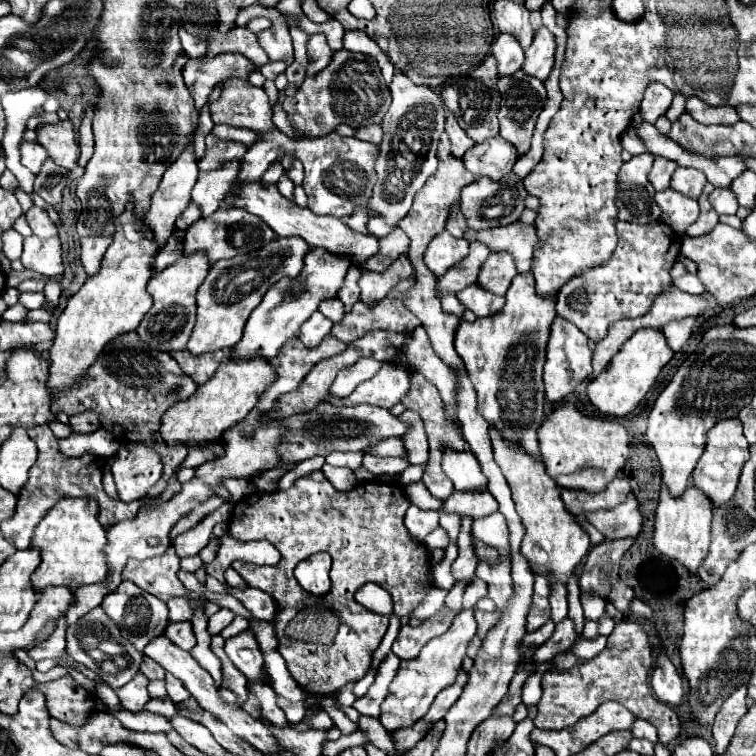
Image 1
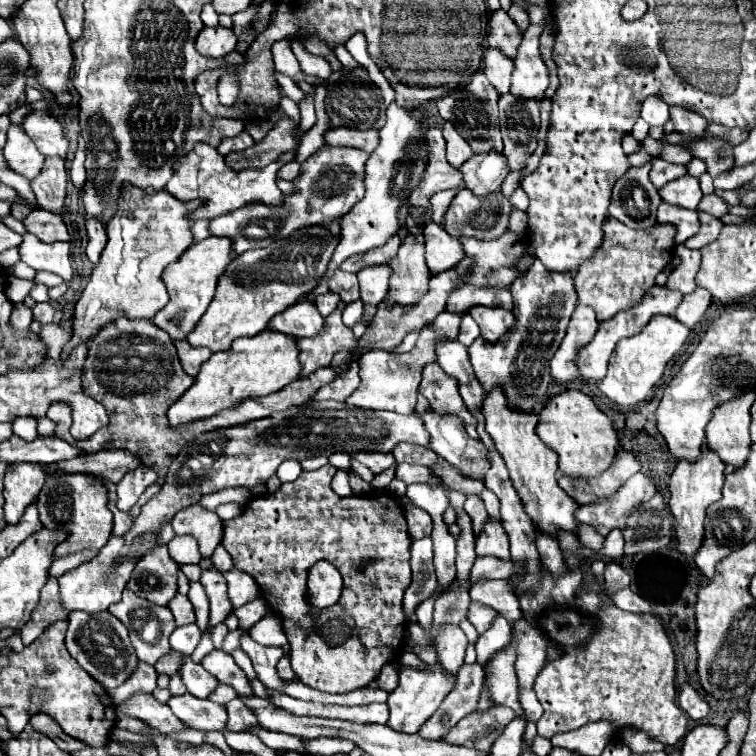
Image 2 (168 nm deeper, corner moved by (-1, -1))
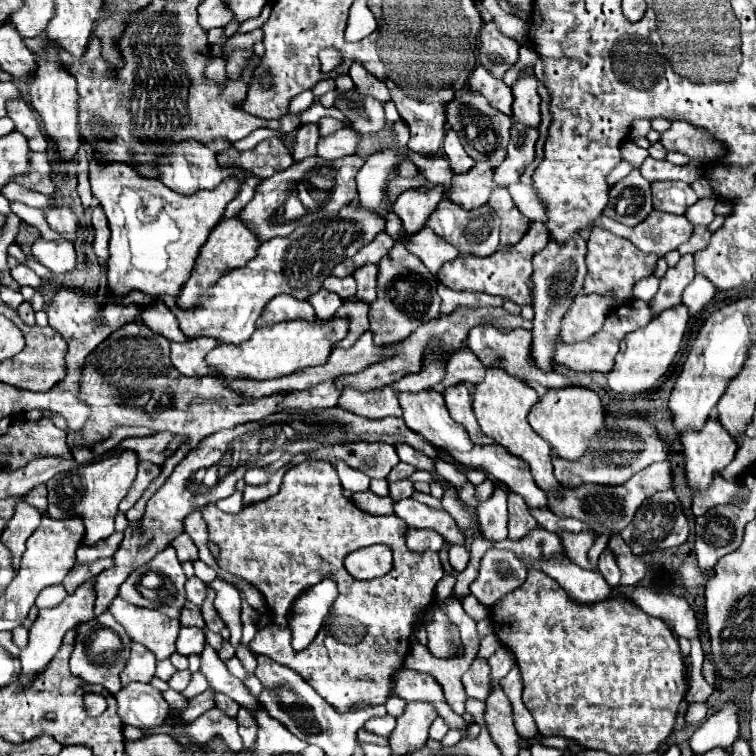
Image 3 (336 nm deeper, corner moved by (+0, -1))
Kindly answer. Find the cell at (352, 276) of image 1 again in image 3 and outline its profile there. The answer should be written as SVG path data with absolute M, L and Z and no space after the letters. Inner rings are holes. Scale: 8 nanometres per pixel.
M327 276L323 288L327 288L329 292L339 294L341 298L347 298L347 296L353 296L355 294L355 278L353 276L345 276L345 278Z

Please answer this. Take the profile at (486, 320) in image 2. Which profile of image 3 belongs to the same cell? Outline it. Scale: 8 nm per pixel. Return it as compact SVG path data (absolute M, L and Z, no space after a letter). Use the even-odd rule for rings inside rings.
M479 324L475 328L471 328L467 344L469 348L479 356L479 360L485 366L493 366L493 368L501 368L507 374L513 374L517 378L521 378L521 368L525 368L525 382L529 384L545 384L547 388L551 388L551 374L547 372L537 372L537 368L533 368L533 364L529 364L529 340L531 340L531 332L525 328L515 328L515 330L499 330L493 324Z

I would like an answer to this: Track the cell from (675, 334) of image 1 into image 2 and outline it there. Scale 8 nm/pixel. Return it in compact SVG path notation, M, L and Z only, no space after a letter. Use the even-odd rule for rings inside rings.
M696 288L692 294L686 294L682 298L682 304L676 310L676 318L682 320L682 324L686 324L688 328L692 328L694 324L700 322L710 302L712 302L712 294L706 292L704 288Z

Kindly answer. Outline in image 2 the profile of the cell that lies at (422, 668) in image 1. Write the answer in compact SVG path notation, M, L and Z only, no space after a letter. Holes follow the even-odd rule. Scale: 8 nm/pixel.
M432 666L430 670L412 670L402 668L400 672L400 684L394 692L390 692L388 708L390 708L390 720L388 726L396 732L414 734L422 728L422 724L438 710L440 702L450 694L452 682L446 678L446 670L442 666Z

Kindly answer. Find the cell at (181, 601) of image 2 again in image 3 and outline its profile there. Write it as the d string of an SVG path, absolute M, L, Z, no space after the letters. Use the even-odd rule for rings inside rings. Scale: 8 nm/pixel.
M185 602L185 606L181 608L179 622L181 622L181 626L197 626L197 628L203 628L203 626L205 626L199 606L189 604L189 602Z

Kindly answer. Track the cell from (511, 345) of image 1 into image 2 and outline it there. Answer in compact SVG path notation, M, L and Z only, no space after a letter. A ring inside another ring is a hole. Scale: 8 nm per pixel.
M536 260L526 274L512 282L510 292L514 298L514 328L496 344L476 338L468 348L468 354L476 378L482 382L486 392L496 384L502 384L510 404L522 410L532 410L536 404L546 400L546 390L550 384L550 358L566 334L568 320L578 306L578 296L574 292L572 272L546 272L546 266L540 260Z

